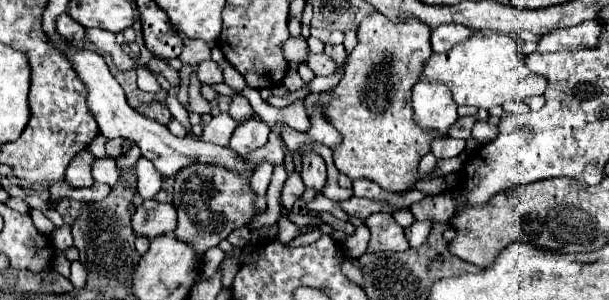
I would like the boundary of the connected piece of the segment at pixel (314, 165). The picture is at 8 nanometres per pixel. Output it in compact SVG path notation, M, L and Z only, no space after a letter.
M303 154L303 168L301 168L303 184L315 188L317 192L323 190L327 184L327 168L319 154Z

